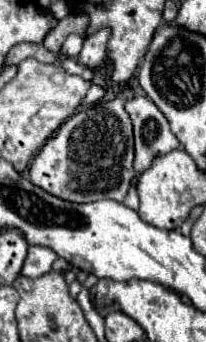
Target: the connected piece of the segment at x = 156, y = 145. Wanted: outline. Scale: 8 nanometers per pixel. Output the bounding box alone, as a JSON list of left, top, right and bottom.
[126,97,180,173]

